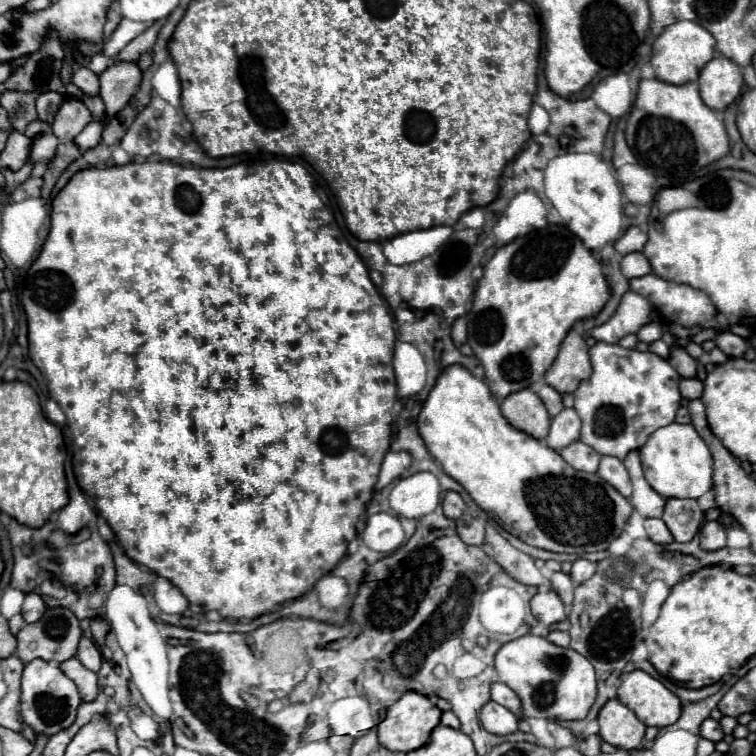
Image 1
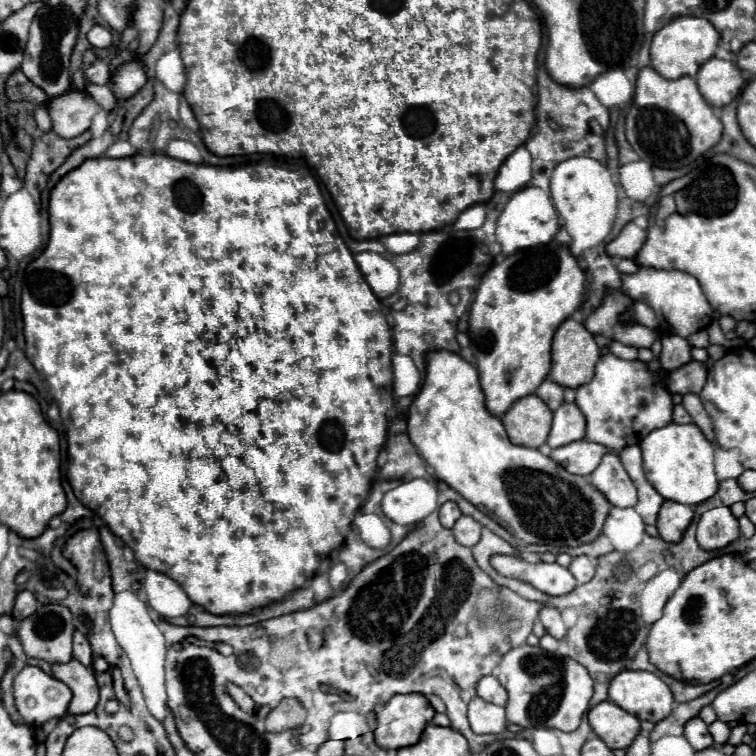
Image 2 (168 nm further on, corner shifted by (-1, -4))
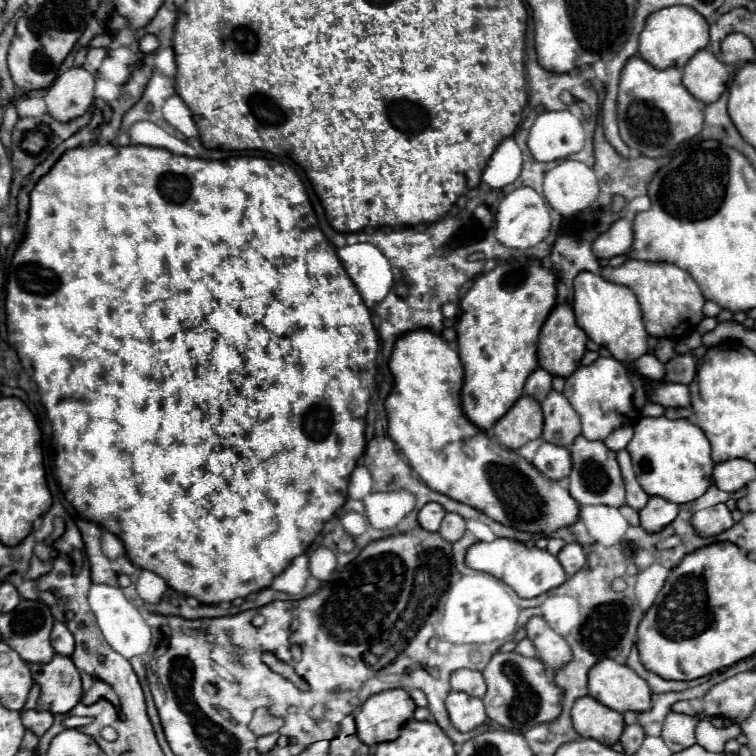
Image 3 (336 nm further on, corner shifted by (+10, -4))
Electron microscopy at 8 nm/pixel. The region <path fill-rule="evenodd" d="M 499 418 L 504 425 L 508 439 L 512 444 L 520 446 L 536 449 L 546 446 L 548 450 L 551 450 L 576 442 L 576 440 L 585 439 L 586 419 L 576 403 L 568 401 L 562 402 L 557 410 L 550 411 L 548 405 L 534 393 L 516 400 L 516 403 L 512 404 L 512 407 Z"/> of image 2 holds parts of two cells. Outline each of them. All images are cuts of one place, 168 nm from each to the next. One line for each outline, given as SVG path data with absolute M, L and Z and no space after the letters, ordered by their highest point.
M534 393L516 400L499 418L512 444L539 449L549 436L553 411Z
M562 402L553 411L551 430L545 446L548 450L585 439L586 419L576 403Z

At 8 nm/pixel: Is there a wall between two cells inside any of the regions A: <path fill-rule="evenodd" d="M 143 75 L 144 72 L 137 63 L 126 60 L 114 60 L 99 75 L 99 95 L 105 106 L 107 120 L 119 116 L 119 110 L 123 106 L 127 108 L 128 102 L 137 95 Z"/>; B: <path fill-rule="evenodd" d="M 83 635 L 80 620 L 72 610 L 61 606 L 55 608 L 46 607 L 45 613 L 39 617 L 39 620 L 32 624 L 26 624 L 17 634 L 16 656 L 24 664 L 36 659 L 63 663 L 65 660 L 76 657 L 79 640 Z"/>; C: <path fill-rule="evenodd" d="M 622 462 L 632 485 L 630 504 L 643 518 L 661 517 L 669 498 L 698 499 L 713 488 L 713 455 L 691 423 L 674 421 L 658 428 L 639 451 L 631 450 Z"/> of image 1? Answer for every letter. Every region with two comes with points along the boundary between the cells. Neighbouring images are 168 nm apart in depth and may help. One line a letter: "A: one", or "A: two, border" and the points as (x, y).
A: one
B: one
C: two, border (639, 451), (639, 460), (644, 478), (666, 499)

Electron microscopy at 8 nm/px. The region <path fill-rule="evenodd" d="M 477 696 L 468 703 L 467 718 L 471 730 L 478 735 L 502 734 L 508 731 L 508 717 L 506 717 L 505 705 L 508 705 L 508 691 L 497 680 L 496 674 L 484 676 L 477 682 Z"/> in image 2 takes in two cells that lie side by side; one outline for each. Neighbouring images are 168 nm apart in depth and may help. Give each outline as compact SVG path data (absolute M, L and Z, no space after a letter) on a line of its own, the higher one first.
M496 674L484 676L477 683L477 696L482 698L482 700L502 708L508 705L508 691L497 680Z
M480 697L468 703L467 718L471 730L478 735L502 734L508 731L510 724L505 708L486 702Z

